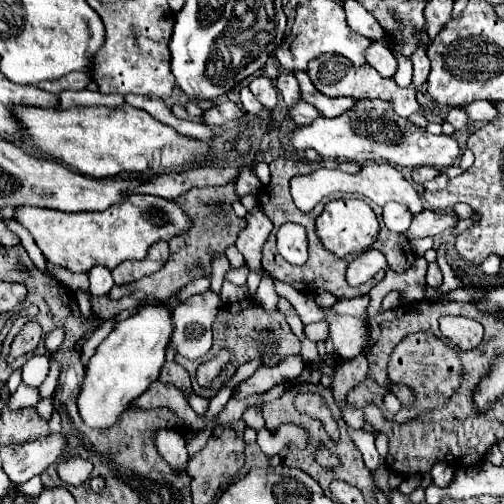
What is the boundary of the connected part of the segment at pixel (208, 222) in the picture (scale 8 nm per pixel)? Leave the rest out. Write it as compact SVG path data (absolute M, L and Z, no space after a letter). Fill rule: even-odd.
M234 184L218 186L218 188L192 188L192 190L184 192L182 196L178 196L174 202L190 216L192 226L188 232L174 236L174 240L168 242L170 244L170 258L162 266L162 270L150 274L150 276L144 276L138 282L126 284L126 288L130 288L130 292L132 292L130 296L140 302L168 300L190 280L198 278L200 274L210 274L210 256L216 252L224 252L230 244L234 244L238 232L244 228L244 218L238 218L232 212L232 206L230 206L232 200L236 200ZM188 270L192 270L194 276L190 276Z

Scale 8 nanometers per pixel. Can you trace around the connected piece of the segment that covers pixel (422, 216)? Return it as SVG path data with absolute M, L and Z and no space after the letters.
M426 208L424 212L416 214L410 228L404 232L406 238L424 238L424 236L436 236L448 228L456 228L460 218L456 214L442 214L436 210Z

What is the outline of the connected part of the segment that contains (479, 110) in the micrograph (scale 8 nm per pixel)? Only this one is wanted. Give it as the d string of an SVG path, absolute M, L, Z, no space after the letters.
M472 102L472 104L466 104L464 110L470 114L470 120L492 122L492 120L498 118L498 112L492 106L492 102Z

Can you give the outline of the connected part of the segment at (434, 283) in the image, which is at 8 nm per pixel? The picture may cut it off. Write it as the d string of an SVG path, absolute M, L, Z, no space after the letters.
M436 262L428 264L428 274L426 274L426 284L432 288L438 288L442 284L442 270Z

